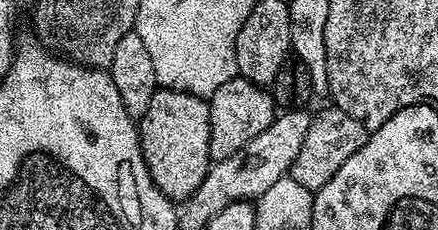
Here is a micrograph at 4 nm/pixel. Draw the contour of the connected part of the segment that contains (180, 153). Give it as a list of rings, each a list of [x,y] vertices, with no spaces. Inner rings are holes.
[[[159,88],[152,95],[152,103],[148,103],[148,111],[137,118],[138,142],[144,155],[144,163],[152,175],[152,183],[160,189],[170,201],[182,203],[191,197],[204,183],[206,173],[212,164],[210,160],[210,103],[205,97],[197,97],[184,91]]]

